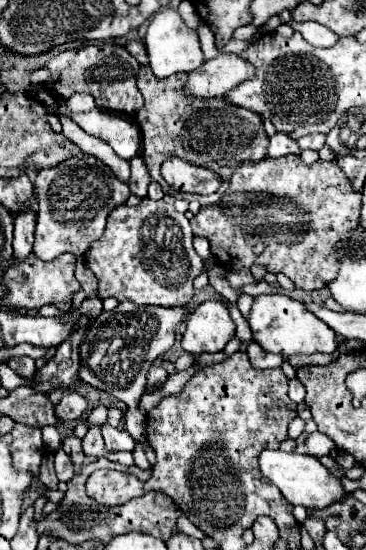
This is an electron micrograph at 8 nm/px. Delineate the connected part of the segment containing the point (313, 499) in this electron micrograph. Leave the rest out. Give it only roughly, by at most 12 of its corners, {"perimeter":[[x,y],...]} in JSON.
{"perimeter":[[259,454],[259,472],[289,504],[343,498],[339,478],[313,456]]}

